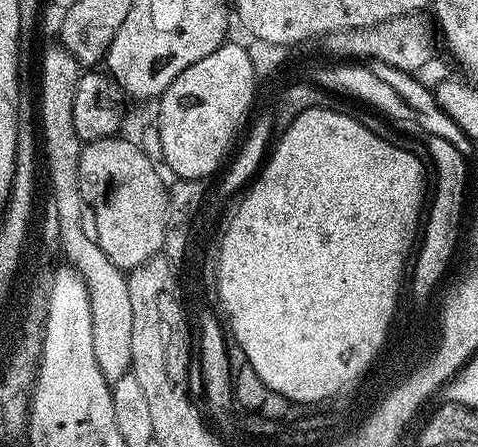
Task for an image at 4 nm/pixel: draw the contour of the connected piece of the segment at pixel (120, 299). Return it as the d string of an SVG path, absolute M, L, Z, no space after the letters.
M54 46L55 48L49 49L44 58L41 66L39 65L39 91L41 90L41 102L39 104L39 114L41 116L41 130L43 132L43 144L41 140L41 148L45 150L45 158L47 160L47 170L49 172L49 182L51 184L51 192L49 192L49 199L57 204L58 221L60 223L60 246L62 248L62 255L67 258L68 262L72 264L74 271L77 273L84 289L85 297L87 301L87 310L89 313L89 319L91 321L91 334L92 334L92 348L93 354L97 360L97 366L104 379L108 382L114 382L121 379L123 376L128 375L131 370L131 351L133 350L133 305L129 303L129 286L127 285L127 278L124 269L118 268L113 262L109 262L109 258L105 254L105 250L101 250L99 241L95 239L92 229L89 227L89 209L87 207L86 200L83 199L83 192L80 190L79 180L79 160L82 152L83 142L78 136L78 132L75 128L74 122L74 102L76 98L76 90L79 85L79 77L81 75L81 66L72 58L68 52L64 51L62 47Z

